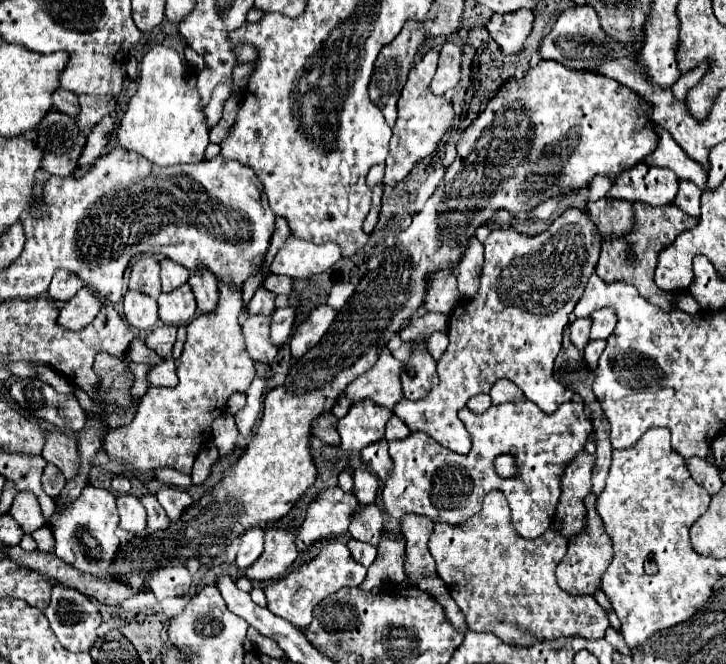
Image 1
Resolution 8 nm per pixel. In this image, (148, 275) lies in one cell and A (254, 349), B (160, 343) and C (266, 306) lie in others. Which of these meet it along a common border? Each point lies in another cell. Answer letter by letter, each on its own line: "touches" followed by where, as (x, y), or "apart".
A: apart
B: apart
C: apart

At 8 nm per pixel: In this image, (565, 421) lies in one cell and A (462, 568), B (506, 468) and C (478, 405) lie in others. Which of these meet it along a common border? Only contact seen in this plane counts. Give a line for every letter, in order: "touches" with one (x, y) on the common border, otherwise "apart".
A: touches (510, 512)
B: touches (514, 464)
C: touches (477, 412)

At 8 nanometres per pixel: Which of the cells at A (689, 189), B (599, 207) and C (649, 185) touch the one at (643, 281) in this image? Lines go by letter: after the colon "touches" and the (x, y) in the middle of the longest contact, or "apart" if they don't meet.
A: touches (684, 211)
B: touches (629, 232)
C: touches (652, 204)

